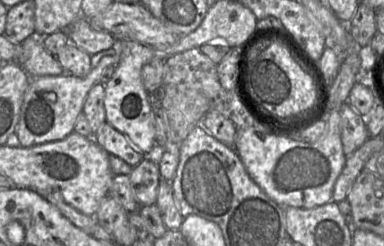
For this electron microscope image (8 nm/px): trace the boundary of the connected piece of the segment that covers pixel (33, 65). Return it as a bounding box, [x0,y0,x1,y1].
[18,34,64,77]

